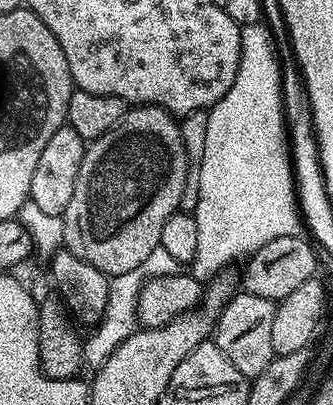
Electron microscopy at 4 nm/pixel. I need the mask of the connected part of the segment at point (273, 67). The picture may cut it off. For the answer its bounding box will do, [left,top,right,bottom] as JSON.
[190,23,302,282]

